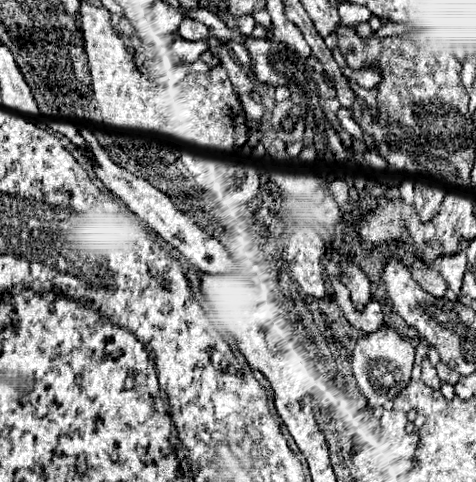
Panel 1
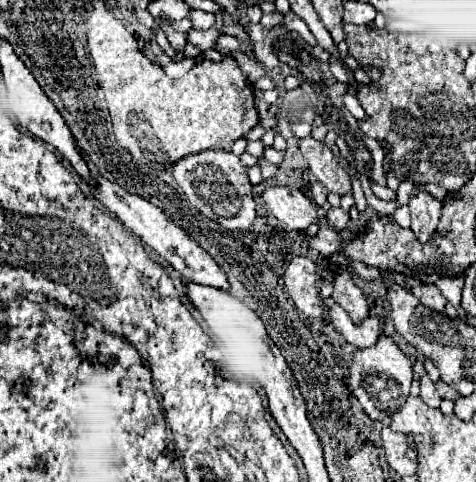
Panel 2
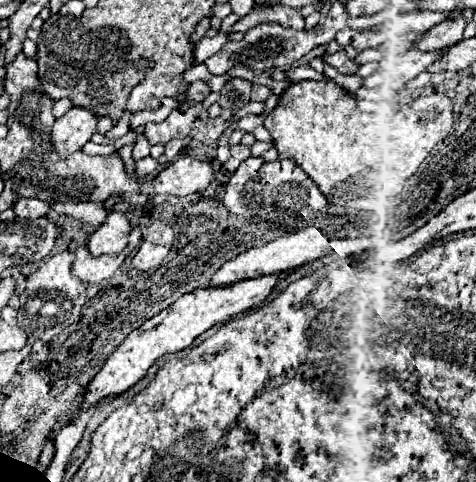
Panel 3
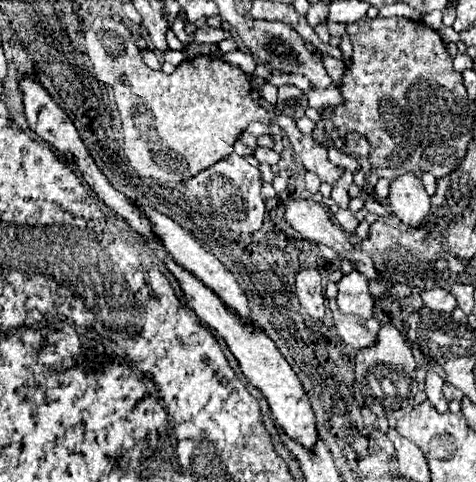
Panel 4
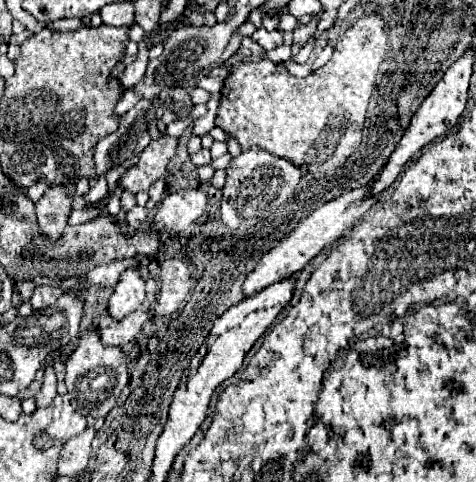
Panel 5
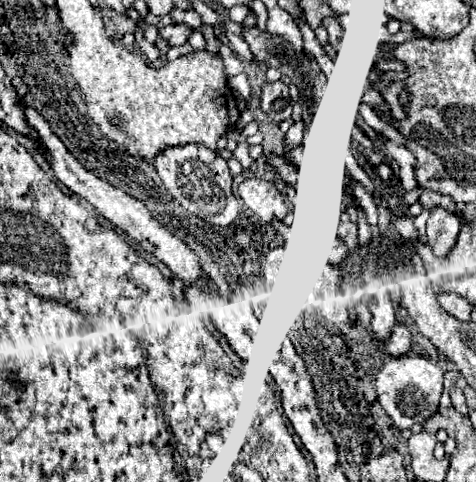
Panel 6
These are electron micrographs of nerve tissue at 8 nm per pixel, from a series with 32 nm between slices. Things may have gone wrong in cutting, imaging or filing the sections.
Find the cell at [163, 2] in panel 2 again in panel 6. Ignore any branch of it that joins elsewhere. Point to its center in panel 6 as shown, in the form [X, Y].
[160, 2]

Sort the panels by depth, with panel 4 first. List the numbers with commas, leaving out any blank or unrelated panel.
4, 3, 5, 2, 1, 6

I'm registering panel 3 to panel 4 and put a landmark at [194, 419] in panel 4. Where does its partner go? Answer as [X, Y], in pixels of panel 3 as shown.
[217, 406]

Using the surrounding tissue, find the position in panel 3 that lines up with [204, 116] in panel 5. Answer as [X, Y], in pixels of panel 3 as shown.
[258, 113]

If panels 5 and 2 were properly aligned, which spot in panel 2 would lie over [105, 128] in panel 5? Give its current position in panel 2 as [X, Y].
[370, 128]

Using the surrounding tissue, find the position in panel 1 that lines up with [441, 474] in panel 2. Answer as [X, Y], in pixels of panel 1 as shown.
[442, 456]

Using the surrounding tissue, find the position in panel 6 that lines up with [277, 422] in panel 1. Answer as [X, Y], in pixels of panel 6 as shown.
[283, 422]

